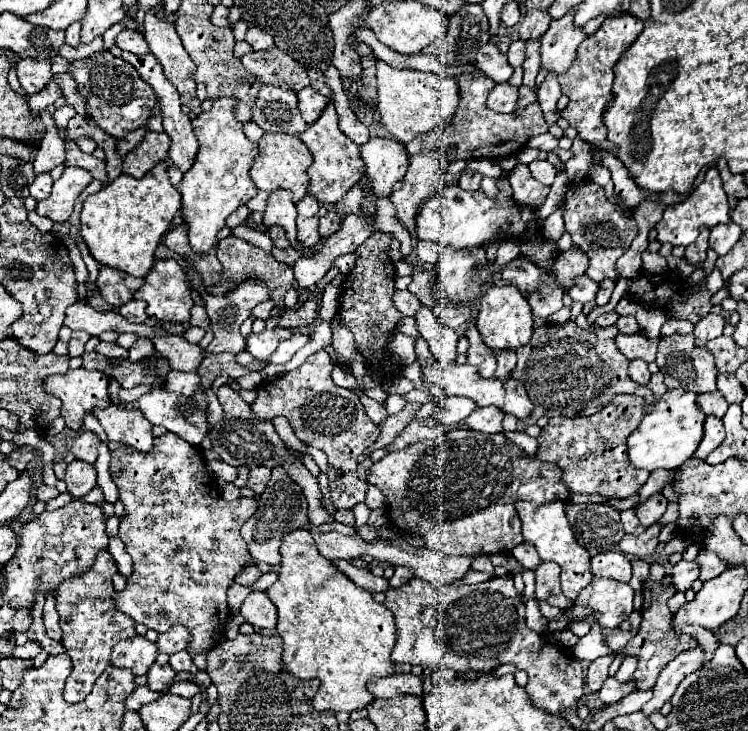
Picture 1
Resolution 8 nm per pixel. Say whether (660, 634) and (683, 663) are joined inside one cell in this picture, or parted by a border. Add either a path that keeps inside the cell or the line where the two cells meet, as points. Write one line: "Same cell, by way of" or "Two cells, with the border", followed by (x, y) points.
Two cells, with the border (653, 690), (662, 668), (665, 668), (672, 662), (678, 654), (698, 646)

